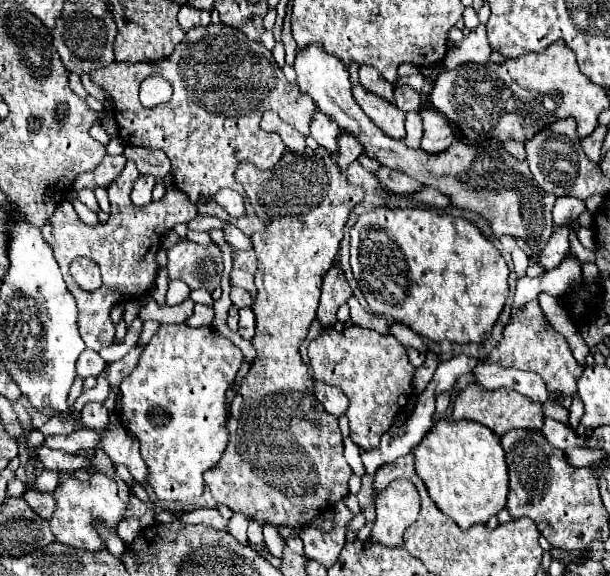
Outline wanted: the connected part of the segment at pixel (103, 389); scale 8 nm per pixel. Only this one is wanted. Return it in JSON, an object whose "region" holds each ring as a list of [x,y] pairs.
{"region":[[[102,373],[97,377],[97,384],[94,388],[84,391],[74,404],[74,416],[77,424],[82,428],[80,412],[84,405],[91,399],[97,399],[98,403],[106,401],[110,391],[110,385],[107,381],[105,374]]]}

